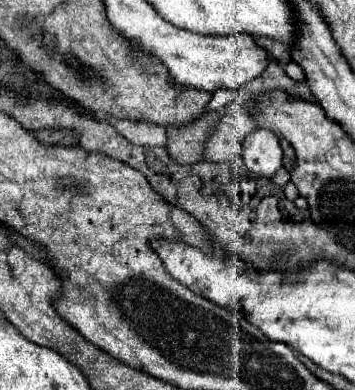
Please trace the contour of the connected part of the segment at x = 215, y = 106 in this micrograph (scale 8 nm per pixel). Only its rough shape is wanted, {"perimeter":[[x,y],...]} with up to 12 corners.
{"perimeter":[[231,90],[213,92],[205,112],[219,110],[233,100]]}

